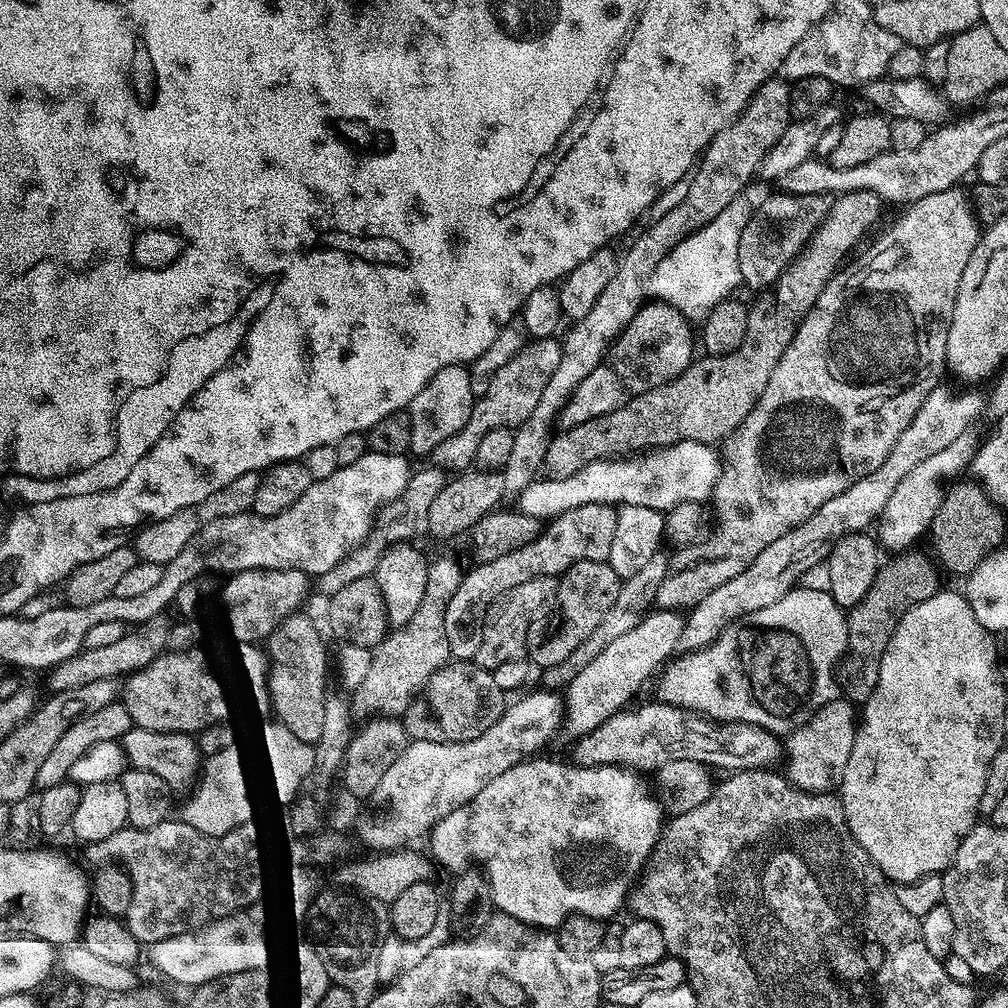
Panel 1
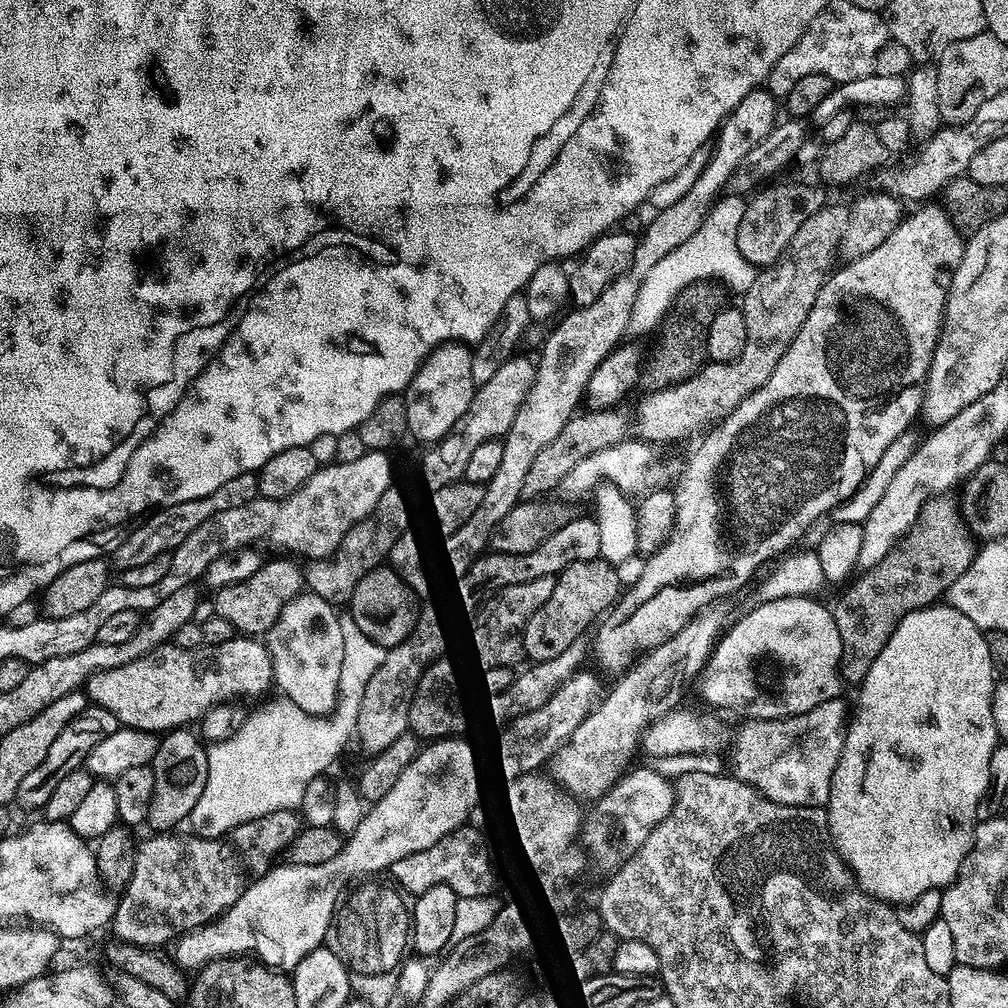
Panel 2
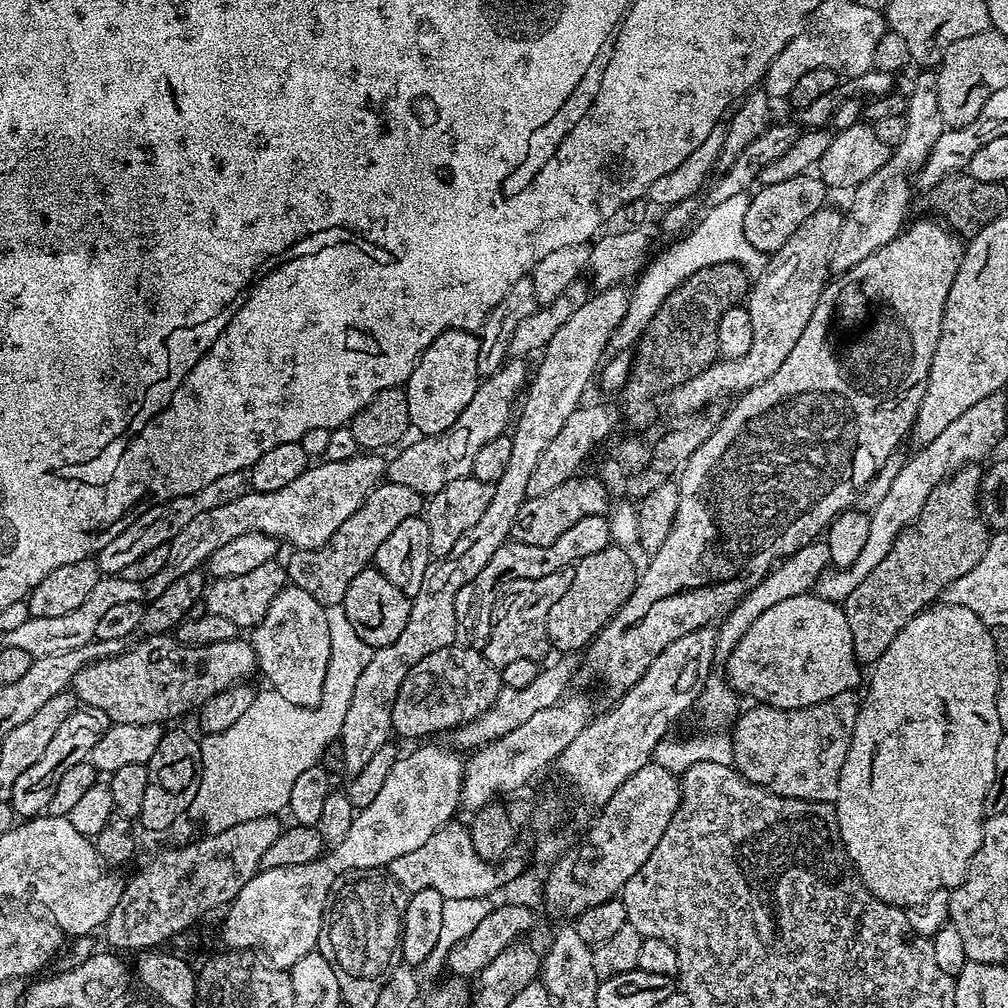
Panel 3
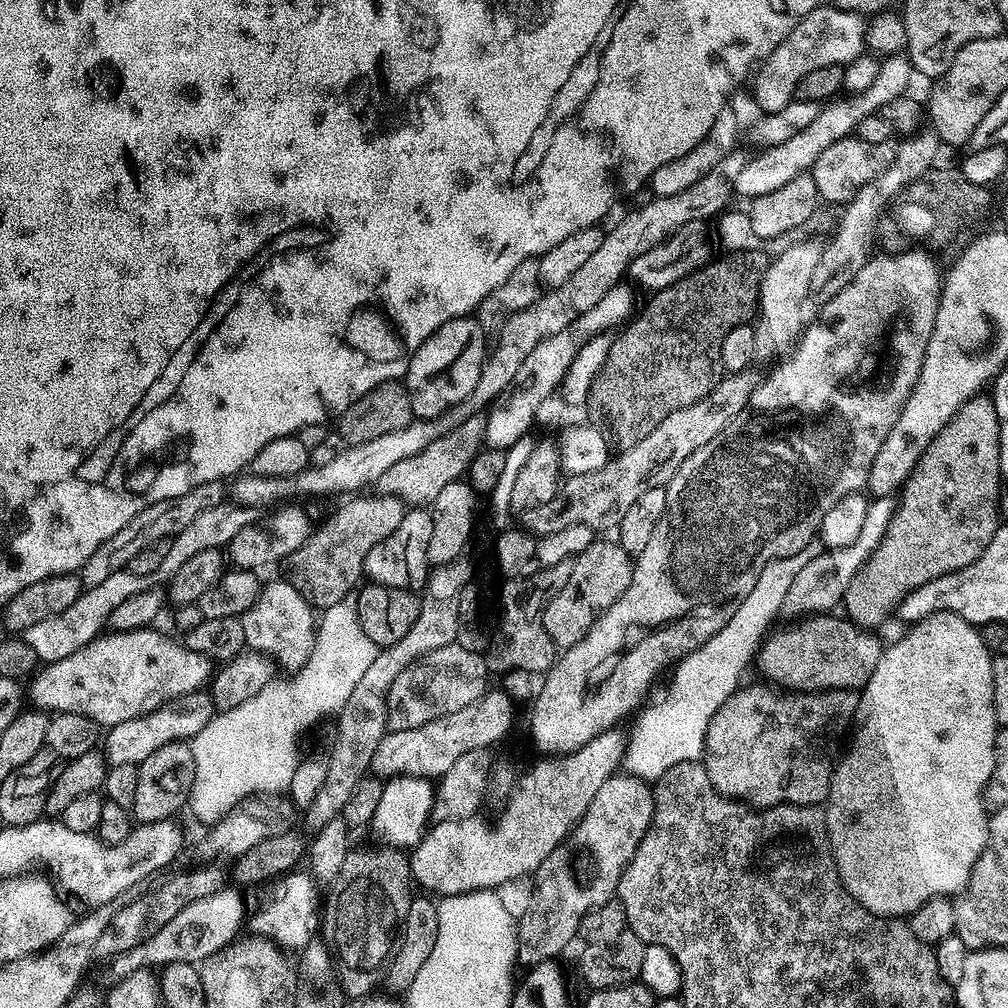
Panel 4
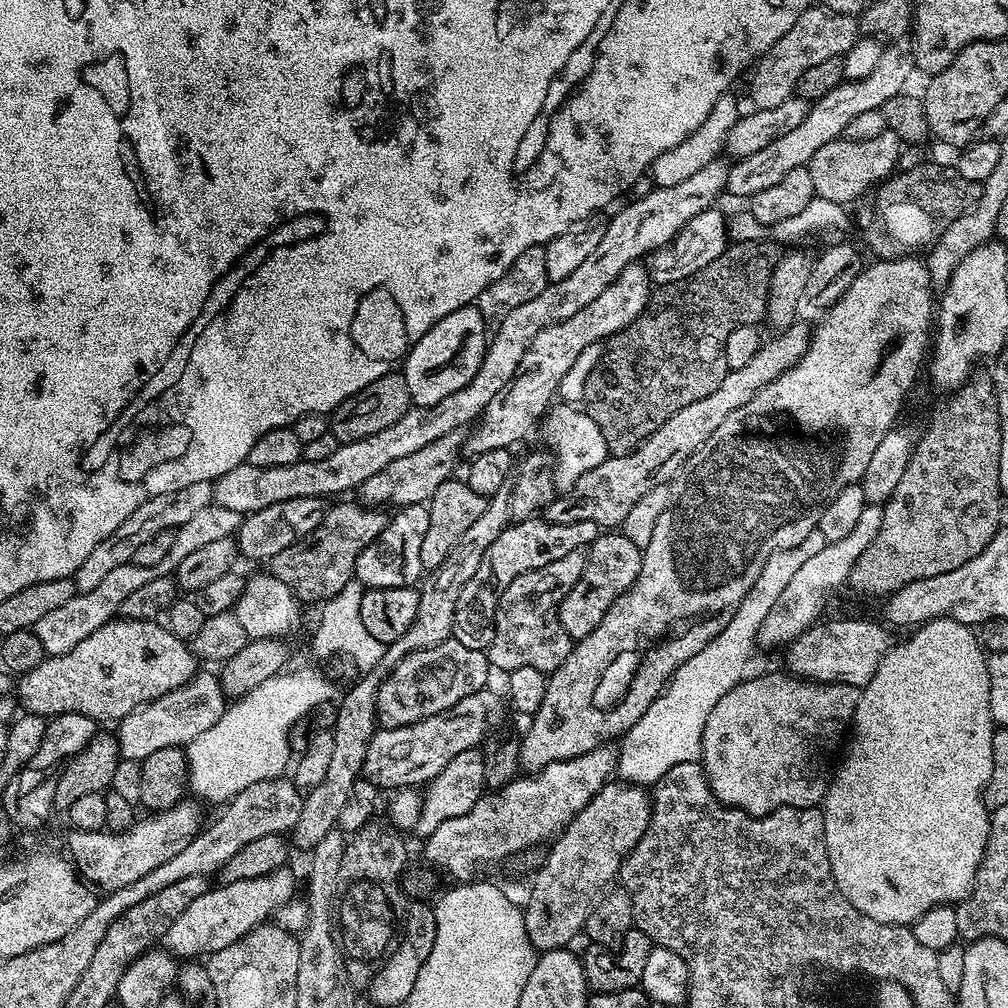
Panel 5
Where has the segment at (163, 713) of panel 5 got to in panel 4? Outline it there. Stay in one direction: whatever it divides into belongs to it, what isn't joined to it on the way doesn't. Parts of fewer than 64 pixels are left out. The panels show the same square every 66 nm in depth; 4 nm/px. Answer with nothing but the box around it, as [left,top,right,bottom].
[102,690,213,765]

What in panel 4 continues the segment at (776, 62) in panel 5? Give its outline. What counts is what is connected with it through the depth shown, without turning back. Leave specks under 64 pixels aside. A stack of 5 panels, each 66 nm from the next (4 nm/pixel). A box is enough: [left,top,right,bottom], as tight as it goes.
[752,6,866,114]

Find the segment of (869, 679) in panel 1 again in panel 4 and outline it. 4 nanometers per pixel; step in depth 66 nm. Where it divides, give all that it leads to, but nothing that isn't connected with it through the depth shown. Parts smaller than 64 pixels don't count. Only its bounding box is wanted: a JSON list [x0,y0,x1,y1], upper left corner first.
[842,395,1002,630]

